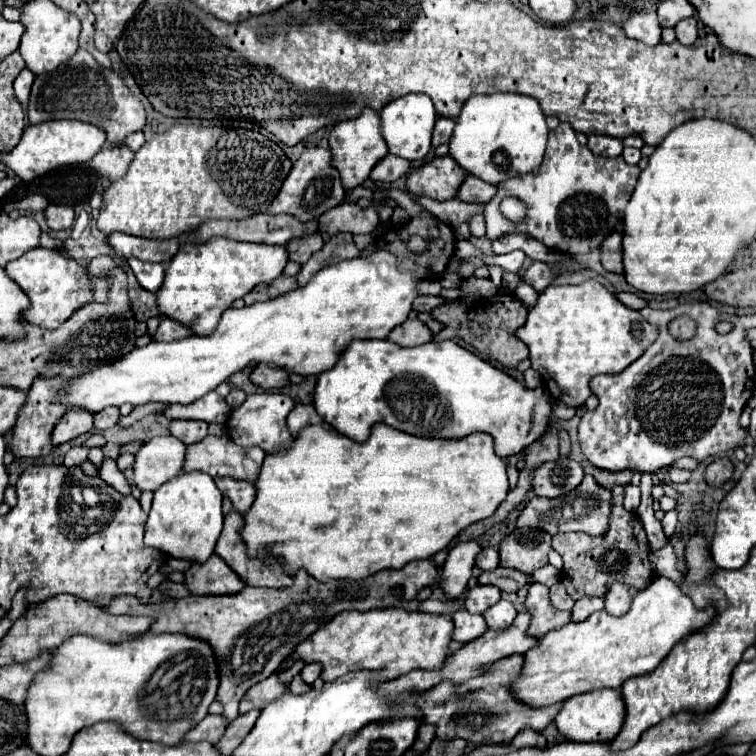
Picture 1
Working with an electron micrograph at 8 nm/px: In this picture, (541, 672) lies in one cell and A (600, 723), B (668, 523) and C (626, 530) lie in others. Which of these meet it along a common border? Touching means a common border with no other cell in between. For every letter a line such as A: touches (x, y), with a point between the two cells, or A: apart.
A: touches (592, 690)
B: apart
C: touches (648, 584)

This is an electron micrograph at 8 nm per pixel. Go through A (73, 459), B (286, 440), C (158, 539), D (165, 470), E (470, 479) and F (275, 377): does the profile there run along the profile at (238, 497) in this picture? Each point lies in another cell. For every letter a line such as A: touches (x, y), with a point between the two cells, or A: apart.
A: apart
B: apart
C: touches (218, 486)
D: apart
E: touches (253, 501)
F: apart

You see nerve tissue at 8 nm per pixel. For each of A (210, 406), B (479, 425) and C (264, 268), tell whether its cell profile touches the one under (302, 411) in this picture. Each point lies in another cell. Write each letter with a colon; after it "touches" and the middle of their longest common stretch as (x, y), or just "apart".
A: apart
B: touches (319, 415)
C: apart

